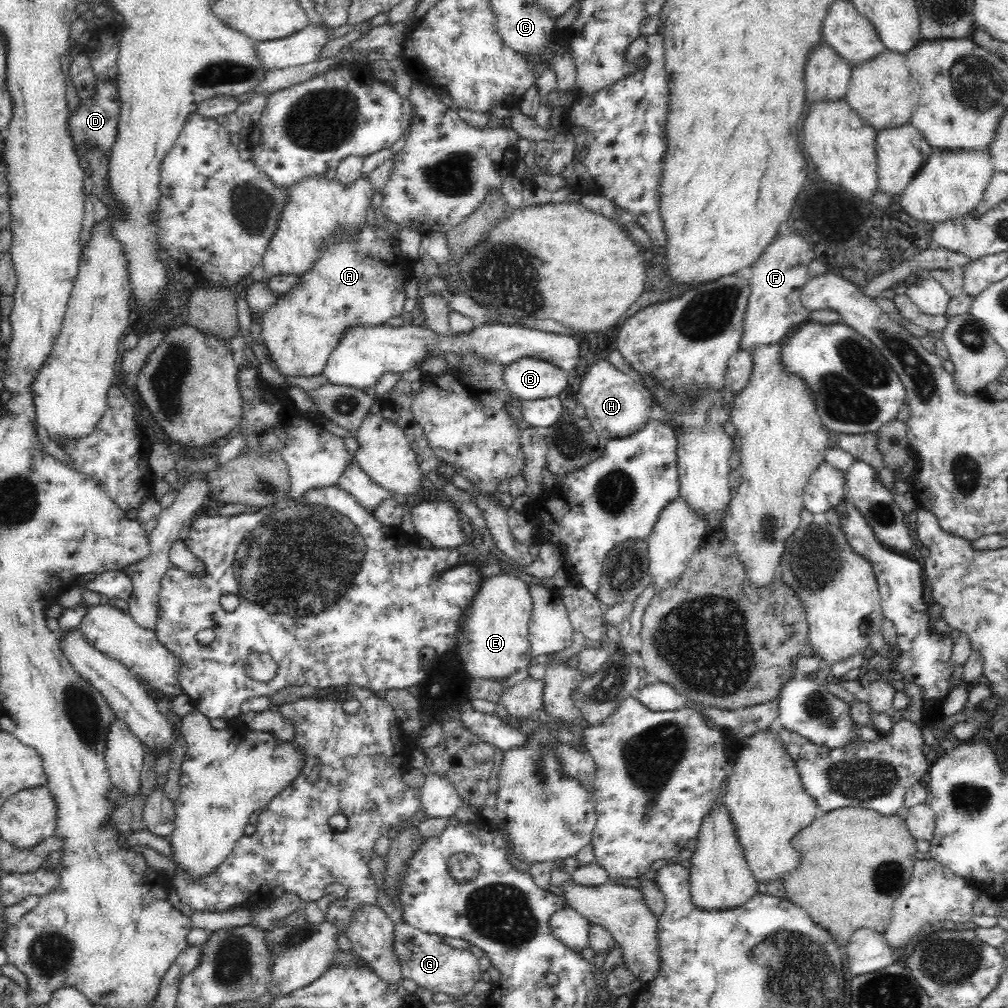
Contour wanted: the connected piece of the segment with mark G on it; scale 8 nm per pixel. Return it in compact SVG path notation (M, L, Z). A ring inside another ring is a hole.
M406 921L394 927L394 953L401 965L401 973L410 981L414 980L417 986L426 988L433 994L444 992L453 997L468 994L474 984L480 980L481 968L479 959L470 954L468 949L456 949L445 944L441 937L422 933L410 927Z

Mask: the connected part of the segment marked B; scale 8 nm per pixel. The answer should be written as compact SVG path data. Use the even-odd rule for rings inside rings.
M522 358L506 367L504 383L516 400L534 401L558 396L568 386L568 374L536 358Z

